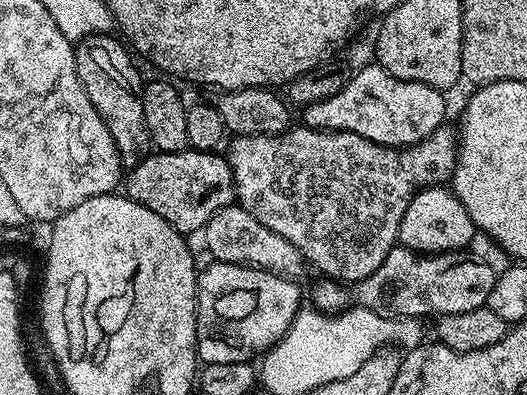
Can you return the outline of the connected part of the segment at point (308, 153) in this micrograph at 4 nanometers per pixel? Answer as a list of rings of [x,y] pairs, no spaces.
[[[292,126],[277,136],[235,136],[232,141],[231,145],[229,145],[230,143],[226,145],[228,148],[225,148],[225,155],[233,174],[235,200],[239,207],[249,210],[249,214],[253,214],[253,218],[257,218],[257,222],[269,226],[269,230],[273,230],[273,234],[281,234],[281,238],[285,238],[285,242],[293,242],[293,246],[297,246],[297,250],[310,267],[312,264],[317,271],[327,275],[324,277],[335,282],[343,282],[339,280],[358,282],[369,278],[369,274],[373,274],[373,270],[377,270],[377,266],[381,266],[381,262],[385,262],[389,250],[396,247],[403,215],[405,210],[409,210],[409,202],[415,197],[415,193],[423,188],[446,185],[450,181],[451,175],[455,173],[455,162],[459,158],[457,132],[454,127],[450,128],[450,126],[435,128],[433,134],[429,134],[429,138],[405,148],[390,148],[384,144],[373,142],[369,138],[361,138],[361,134],[328,132],[326,128],[306,126]]]

